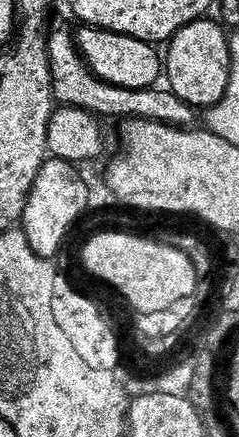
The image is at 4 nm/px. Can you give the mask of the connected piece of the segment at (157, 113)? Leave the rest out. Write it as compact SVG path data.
M51 29L48 37L50 39L50 71L54 81L55 103L86 110L89 114L102 120L107 120L106 118L122 118L121 120L143 118L149 122L159 122L165 126L179 128L190 128L195 125L195 107L180 100L180 96L176 96L168 88L129 90L108 84L90 71L89 64L78 50L78 43L73 33Z

